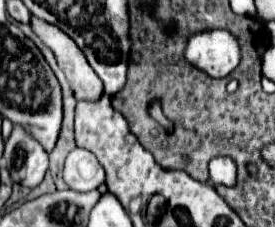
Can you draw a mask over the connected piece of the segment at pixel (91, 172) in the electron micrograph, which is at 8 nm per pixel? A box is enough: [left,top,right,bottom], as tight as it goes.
[65,148,105,192]

